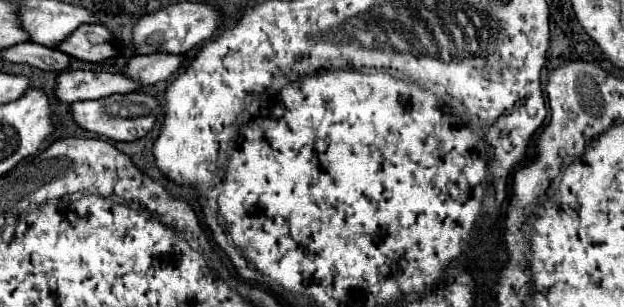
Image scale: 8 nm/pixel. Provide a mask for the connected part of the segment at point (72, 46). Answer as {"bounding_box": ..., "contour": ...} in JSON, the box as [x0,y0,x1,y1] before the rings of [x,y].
{"bounding_box":[57,24,115,62],"contour":[[[83,24],[75,32],[71,32],[57,50],[69,54],[71,58],[87,60],[87,62],[101,62],[105,58],[115,56],[115,48],[111,44],[111,32],[101,24]]]}

